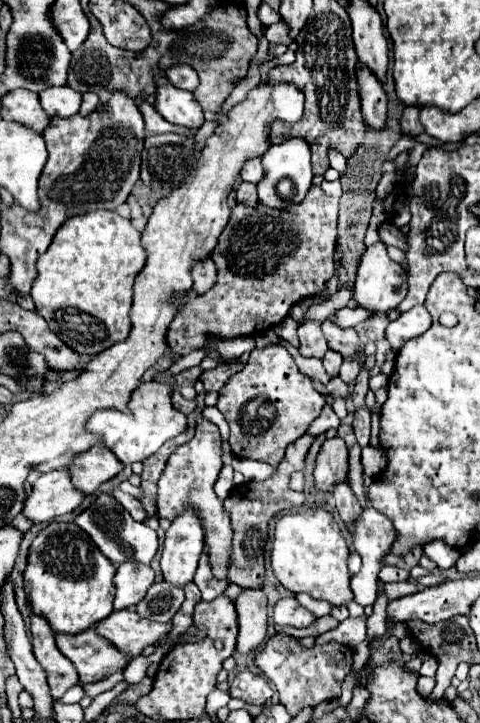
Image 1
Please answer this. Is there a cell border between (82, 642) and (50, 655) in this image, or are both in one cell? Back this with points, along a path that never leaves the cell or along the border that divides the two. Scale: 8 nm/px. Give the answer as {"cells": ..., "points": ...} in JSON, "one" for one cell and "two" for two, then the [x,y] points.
{"cells":"two","points":[[56,634],[55,641],[57,647],[77,668],[79,682]]}

